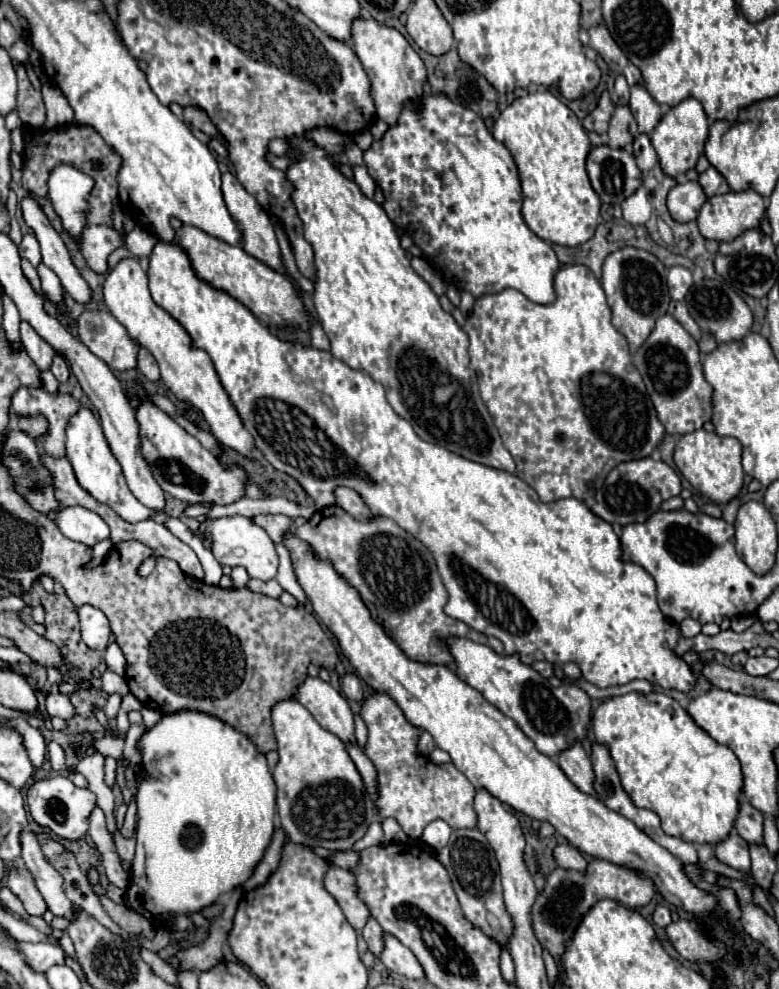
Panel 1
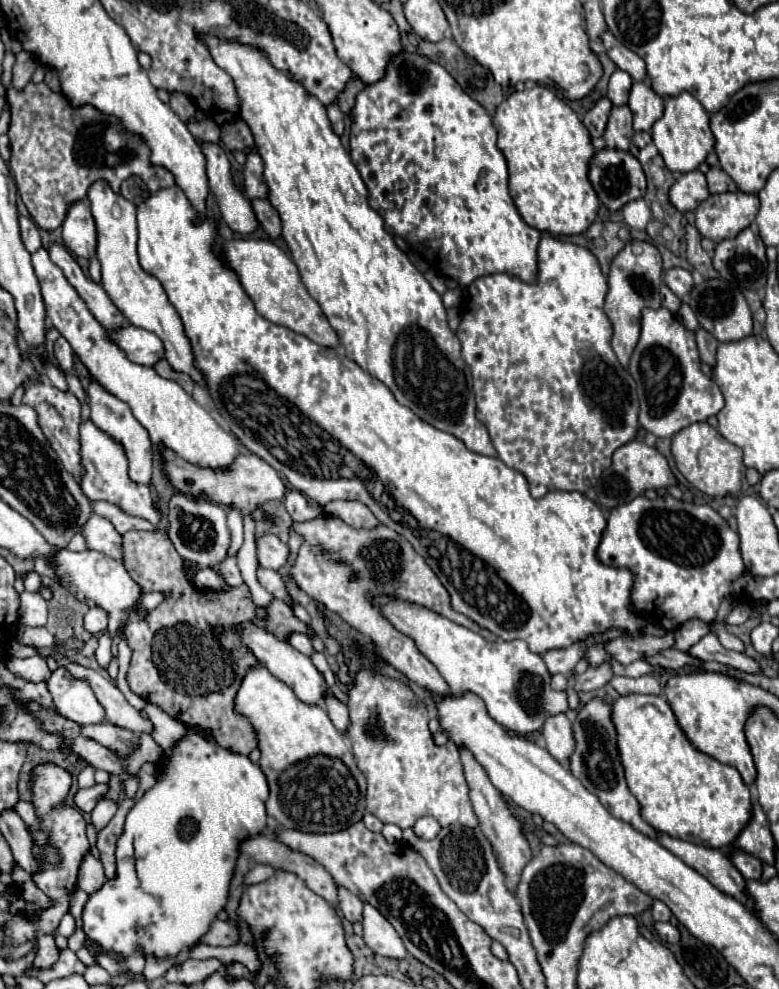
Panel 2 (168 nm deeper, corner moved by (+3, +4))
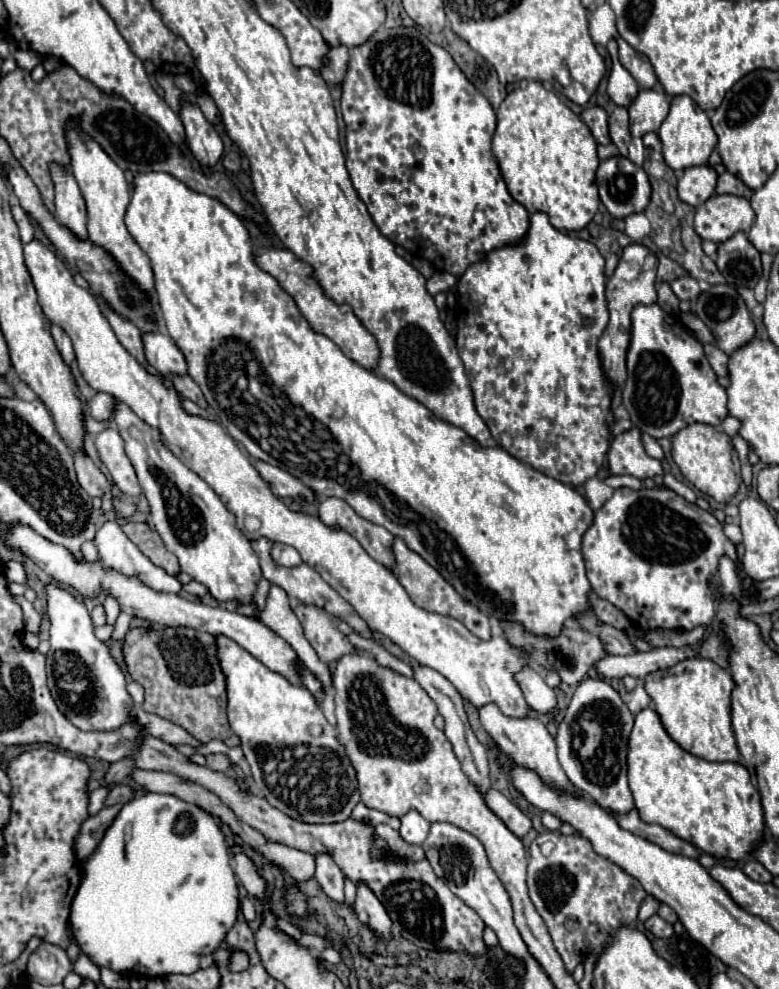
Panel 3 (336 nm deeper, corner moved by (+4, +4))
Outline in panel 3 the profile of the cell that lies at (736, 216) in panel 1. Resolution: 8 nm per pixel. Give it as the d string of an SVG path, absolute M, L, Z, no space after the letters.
M713 195L697 207L694 229L701 239L723 243L737 231L747 233L755 221L755 213L745 197Z

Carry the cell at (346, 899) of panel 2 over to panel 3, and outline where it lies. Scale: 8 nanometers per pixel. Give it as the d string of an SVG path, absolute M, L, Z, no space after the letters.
M327 853L315 855L315 879L323 887L323 891L337 903L343 903L343 873Z

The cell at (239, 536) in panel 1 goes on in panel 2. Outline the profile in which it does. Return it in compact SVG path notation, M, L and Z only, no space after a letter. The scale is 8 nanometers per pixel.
M262 535L256 541L258 565L264 569L280 569L288 559L288 545L284 545L276 535Z

